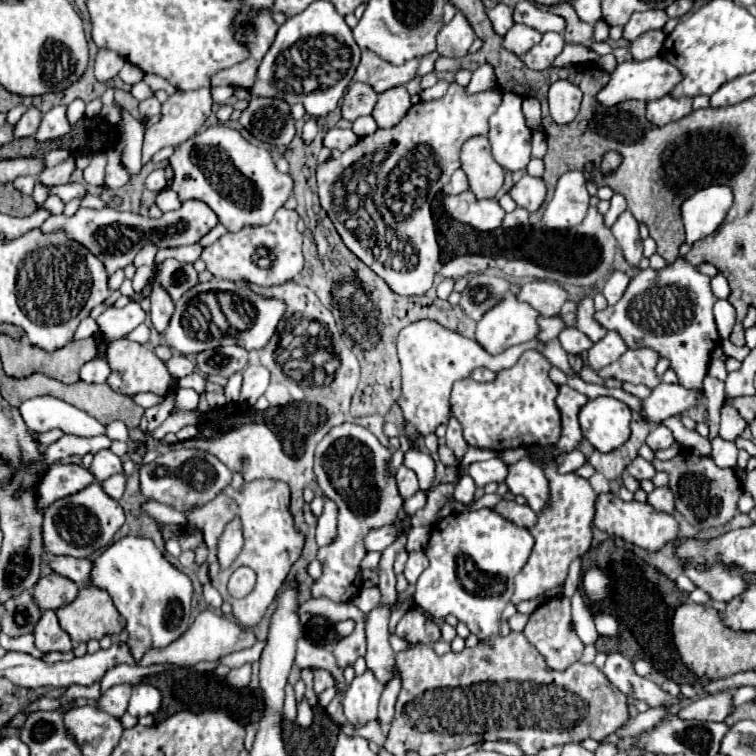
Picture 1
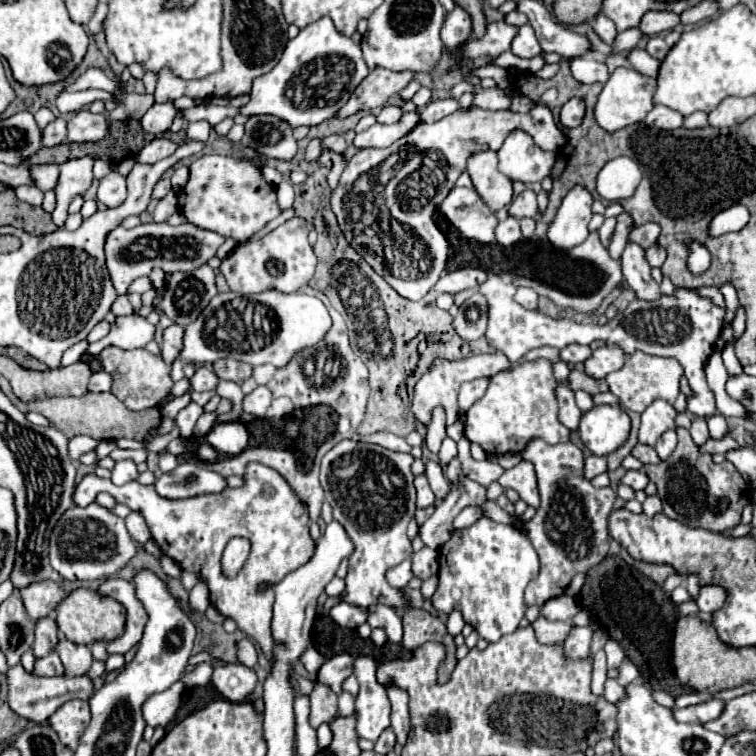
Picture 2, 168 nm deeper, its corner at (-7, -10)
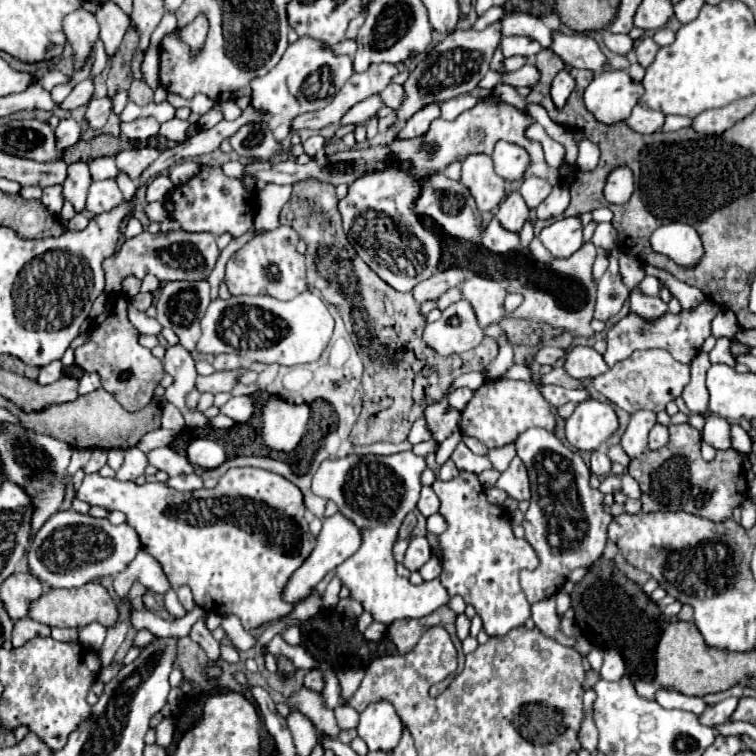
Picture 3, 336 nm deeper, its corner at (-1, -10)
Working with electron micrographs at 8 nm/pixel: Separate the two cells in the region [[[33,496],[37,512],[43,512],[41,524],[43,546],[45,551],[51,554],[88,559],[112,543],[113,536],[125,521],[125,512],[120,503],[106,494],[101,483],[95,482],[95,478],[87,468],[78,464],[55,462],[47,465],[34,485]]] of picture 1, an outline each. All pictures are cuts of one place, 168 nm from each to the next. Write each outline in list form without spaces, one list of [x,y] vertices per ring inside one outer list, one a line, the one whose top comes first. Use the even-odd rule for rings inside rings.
[[[55,462],[47,465],[33,488],[37,512],[43,512],[52,502],[80,492],[95,478],[84,466]]]
[[[92,481],[90,485],[80,490],[80,492],[60,498],[60,500],[52,502],[50,506],[44,509],[43,522],[41,524],[43,546],[45,551],[51,554],[88,559],[92,554],[103,551],[112,543],[113,536],[122,527],[124,521],[125,512],[120,503],[106,494],[101,483]]]

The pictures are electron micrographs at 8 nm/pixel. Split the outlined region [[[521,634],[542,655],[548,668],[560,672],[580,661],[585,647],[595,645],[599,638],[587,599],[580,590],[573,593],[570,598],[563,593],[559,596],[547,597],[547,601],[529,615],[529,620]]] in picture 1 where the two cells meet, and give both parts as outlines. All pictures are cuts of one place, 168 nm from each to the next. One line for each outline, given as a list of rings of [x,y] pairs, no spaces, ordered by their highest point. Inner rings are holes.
[[[579,590],[573,593],[569,600],[571,600],[571,616],[576,634],[585,647],[595,645],[599,635],[594,625],[592,613],[589,612],[585,595]]]
[[[563,593],[559,596],[547,597],[547,601],[539,605],[532,615],[529,615],[529,620],[521,634],[542,655],[545,664],[551,670],[565,671],[568,666],[580,661],[583,650],[585,650],[585,644],[576,634],[572,621],[571,600]]]

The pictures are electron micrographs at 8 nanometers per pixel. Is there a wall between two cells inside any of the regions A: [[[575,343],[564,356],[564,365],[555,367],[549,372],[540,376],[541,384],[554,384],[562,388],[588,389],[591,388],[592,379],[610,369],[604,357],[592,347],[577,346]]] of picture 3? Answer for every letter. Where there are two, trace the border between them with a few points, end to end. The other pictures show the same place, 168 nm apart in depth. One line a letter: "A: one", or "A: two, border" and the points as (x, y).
A: two, border (563, 366), (563, 369), (570, 376), (577, 379), (591, 379)

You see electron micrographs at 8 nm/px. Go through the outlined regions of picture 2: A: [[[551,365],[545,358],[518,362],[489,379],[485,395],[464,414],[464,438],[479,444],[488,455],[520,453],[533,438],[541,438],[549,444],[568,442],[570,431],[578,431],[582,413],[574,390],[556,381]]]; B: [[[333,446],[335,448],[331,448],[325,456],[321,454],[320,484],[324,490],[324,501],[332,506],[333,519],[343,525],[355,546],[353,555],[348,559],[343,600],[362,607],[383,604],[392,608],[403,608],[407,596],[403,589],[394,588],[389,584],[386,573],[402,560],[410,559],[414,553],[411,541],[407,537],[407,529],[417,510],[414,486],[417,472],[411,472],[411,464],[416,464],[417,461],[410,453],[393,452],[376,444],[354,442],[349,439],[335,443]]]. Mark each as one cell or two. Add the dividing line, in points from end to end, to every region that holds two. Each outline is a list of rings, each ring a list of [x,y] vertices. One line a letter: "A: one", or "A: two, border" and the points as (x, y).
A: two, border (556, 381), (554, 394), (557, 400), (557, 418), (570, 430)
B: one

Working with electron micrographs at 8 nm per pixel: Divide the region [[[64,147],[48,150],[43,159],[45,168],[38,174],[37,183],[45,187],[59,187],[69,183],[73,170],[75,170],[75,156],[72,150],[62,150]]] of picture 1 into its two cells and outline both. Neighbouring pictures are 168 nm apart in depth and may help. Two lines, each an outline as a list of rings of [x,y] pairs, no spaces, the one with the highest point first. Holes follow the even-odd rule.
[[[64,147],[57,149],[48,150],[47,153],[44,153],[43,159],[45,162],[45,167],[54,167],[58,164],[65,162],[66,159],[71,159],[72,150],[62,150]]]
[[[75,156],[66,159],[65,162],[54,167],[45,167],[37,177],[37,183],[45,187],[59,187],[69,183],[73,170],[75,170]]]

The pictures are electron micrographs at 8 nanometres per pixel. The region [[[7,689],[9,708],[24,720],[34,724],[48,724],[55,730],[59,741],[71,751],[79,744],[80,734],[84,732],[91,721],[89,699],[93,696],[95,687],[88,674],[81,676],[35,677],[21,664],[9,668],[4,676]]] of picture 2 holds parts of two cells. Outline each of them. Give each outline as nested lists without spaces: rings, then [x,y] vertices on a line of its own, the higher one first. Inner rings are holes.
[[[16,664],[9,668],[4,676],[7,689],[7,702],[9,708],[20,716],[24,720],[28,720],[29,723],[44,724],[49,716],[54,714],[55,710],[61,706],[68,699],[81,699],[89,701],[93,696],[95,687],[93,686],[92,679],[88,674],[81,676],[58,676],[58,677],[35,677],[29,672],[25,671],[25,668],[21,664]]]
[[[68,699],[55,710],[46,720],[46,724],[55,730],[59,741],[71,751],[75,751],[79,744],[80,734],[84,732],[91,721],[92,714],[88,701]]]

